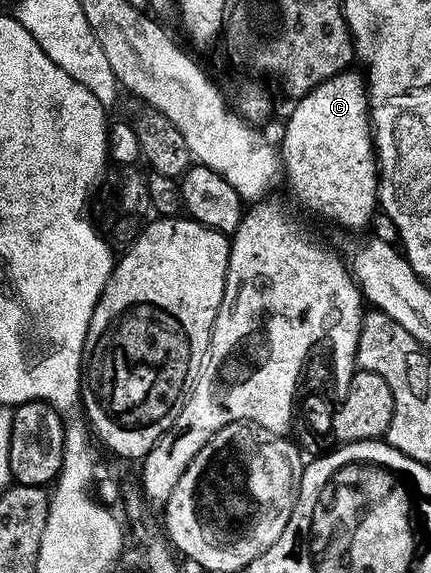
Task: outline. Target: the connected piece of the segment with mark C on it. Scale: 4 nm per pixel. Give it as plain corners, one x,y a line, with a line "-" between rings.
353,73
336,74
296,99
297,107
290,112
285,135
279,141
279,153
290,192
306,202
311,213
337,226
361,230
372,223
379,210
379,171
369,121
367,82

